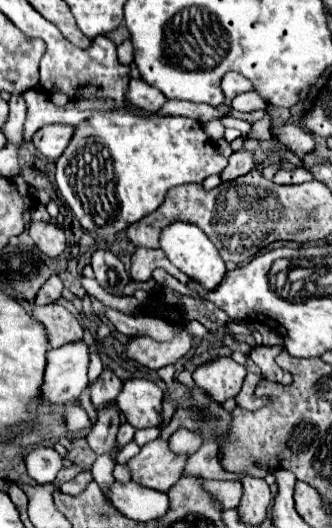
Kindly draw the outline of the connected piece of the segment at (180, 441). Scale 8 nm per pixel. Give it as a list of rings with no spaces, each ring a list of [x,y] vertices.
[[[174,432],[168,442],[174,452],[186,452],[186,454],[194,454],[196,448],[202,444],[200,432]]]

